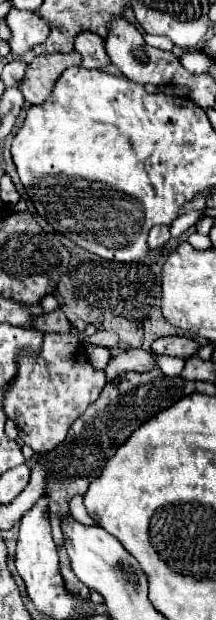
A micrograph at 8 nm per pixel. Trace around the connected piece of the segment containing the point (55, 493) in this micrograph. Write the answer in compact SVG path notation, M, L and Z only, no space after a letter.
M158 368L138 374L138 372L126 372L116 382L108 382L100 394L100 398L72 424L66 442L62 442L58 448L48 452L46 466L48 466L48 478L46 478L46 496L50 498L50 524L54 532L54 542L58 546L60 554L60 574L64 578L66 590L70 594L80 594L84 600L90 600L90 590L74 576L70 568L70 560L66 556L64 538L60 530L62 516L68 514L68 502L76 494L84 494L88 490L88 484L102 472L108 458L114 456L116 448L124 444L130 434L142 426L146 420L156 416L158 412L170 408L180 398L196 392L194 382L182 380L182 378L168 378Z

